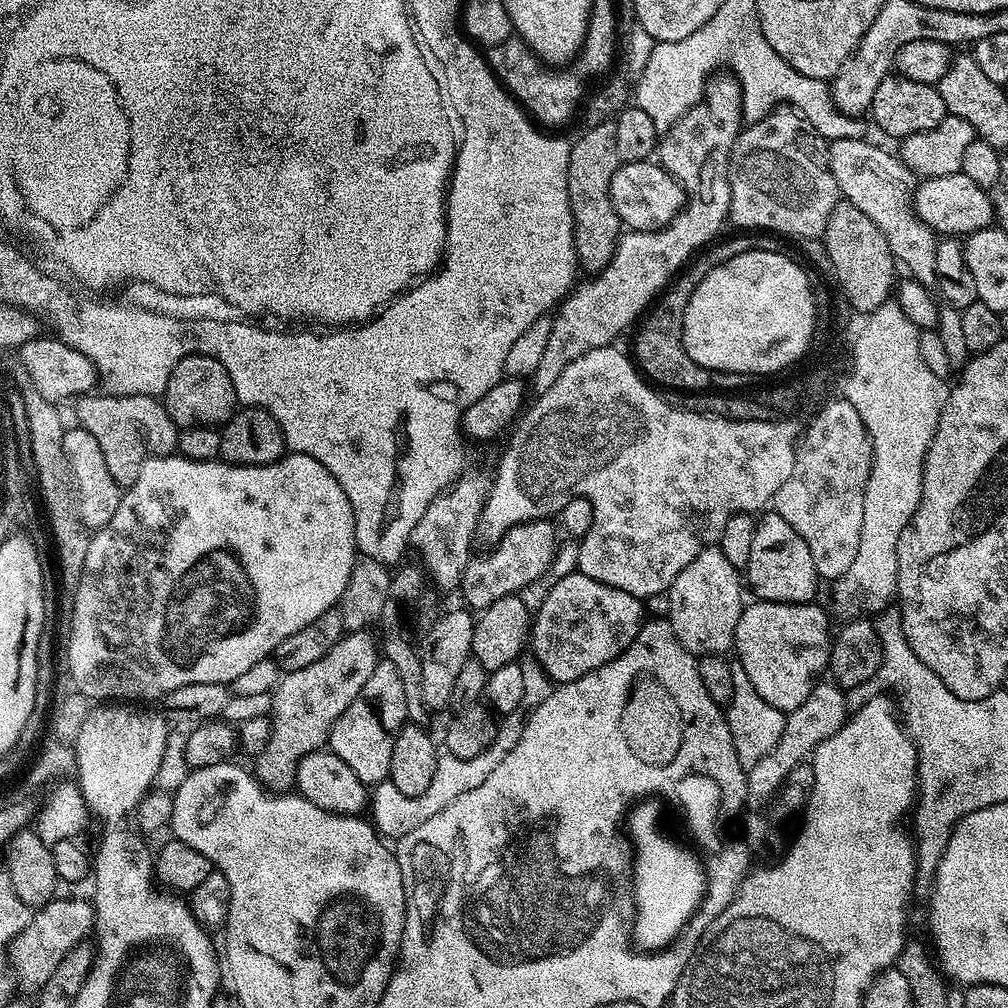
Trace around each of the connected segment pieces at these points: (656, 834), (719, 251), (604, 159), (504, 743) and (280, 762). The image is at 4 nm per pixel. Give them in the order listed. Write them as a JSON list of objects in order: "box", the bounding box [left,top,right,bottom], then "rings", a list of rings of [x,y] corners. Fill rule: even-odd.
[{"box":[626,798,707,952],"rings":[[[652,798],[639,801],[626,816],[626,830],[633,846],[633,903],[636,905],[631,937],[637,949],[647,952],[663,951],[676,938],[678,940],[707,893],[707,873],[703,863],[700,864],[688,849],[664,836],[659,804]]]},{"box":[634,235,778,394],"rings":[[[736,235],[740,236],[734,237],[733,240],[721,239],[715,246],[709,247],[703,254],[697,255],[695,259],[669,283],[659,299],[651,305],[650,311],[643,317],[642,323],[635,329],[635,332],[637,332],[634,360],[638,365],[639,371],[643,373],[653,385],[659,386],[661,389],[679,390],[684,394],[696,394],[701,390],[709,389],[706,387],[709,386],[710,378],[712,378],[711,371],[702,366],[698,366],[698,362],[694,362],[690,356],[686,354],[686,348],[682,340],[682,326],[684,325],[686,306],[690,302],[690,294],[694,294],[694,290],[698,290],[698,282],[702,282],[702,278],[706,278],[706,274],[710,274],[710,270],[714,270],[714,266],[718,266],[722,262],[730,262],[730,258],[734,258],[743,252],[754,250],[757,246],[762,250],[770,250],[771,252],[777,251],[778,248],[778,244],[775,244],[775,242],[772,241],[775,239],[772,238],[764,238],[768,240],[760,240],[758,244],[758,240],[752,237],[755,235]],[[672,372],[680,372],[680,378],[682,378],[682,380],[672,378],[672,376],[670,376]]]},{"box":[568,120,622,274],"rings":[[[615,120],[602,122],[593,128],[584,128],[581,136],[571,141],[568,193],[574,218],[576,262],[588,274],[601,272],[608,265],[622,235],[622,225],[610,198],[610,182],[621,165],[618,146],[614,146],[615,129]]]},{"box":[370,710,525,842],"rings":[[[512,710],[505,716],[508,717],[504,721],[502,719],[499,721],[494,742],[482,754],[465,760],[459,760],[447,754],[437,755],[434,778],[430,778],[430,786],[426,786],[422,794],[406,796],[394,786],[394,782],[390,779],[381,780],[375,785],[370,792],[370,813],[372,812],[370,823],[381,837],[392,842],[399,841],[400,837],[410,834],[410,830],[418,830],[418,826],[422,826],[426,818],[434,818],[438,810],[446,810],[446,806],[450,806],[454,798],[459,798],[460,795],[475,790],[481,782],[486,782],[488,775],[502,763],[502,758],[506,758],[506,754],[510,754],[510,750],[518,746],[518,738],[522,738],[525,713]]]},{"box":[254,632,378,794],"rings":[[[348,632],[323,658],[306,666],[306,670],[287,673],[271,693],[272,733],[270,742],[255,757],[254,775],[265,789],[277,794],[293,791],[296,782],[296,764],[306,754],[319,752],[327,745],[334,722],[364,692],[366,682],[374,674],[378,663],[378,644],[372,641],[372,632]]]}]

